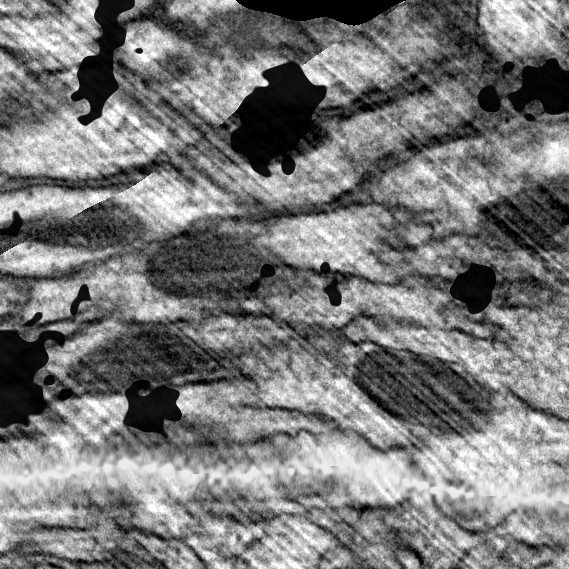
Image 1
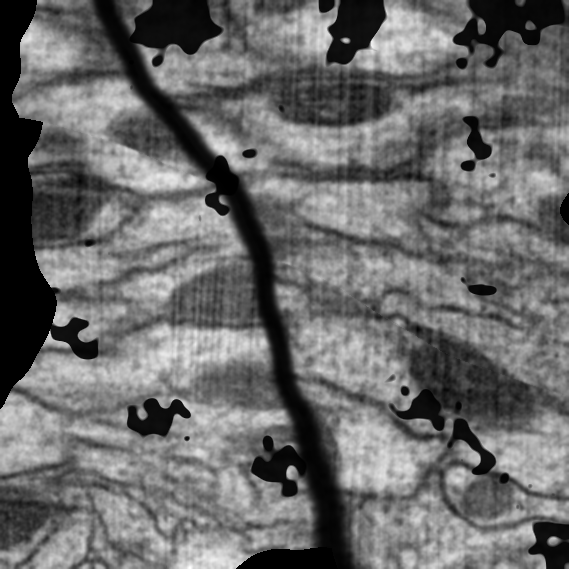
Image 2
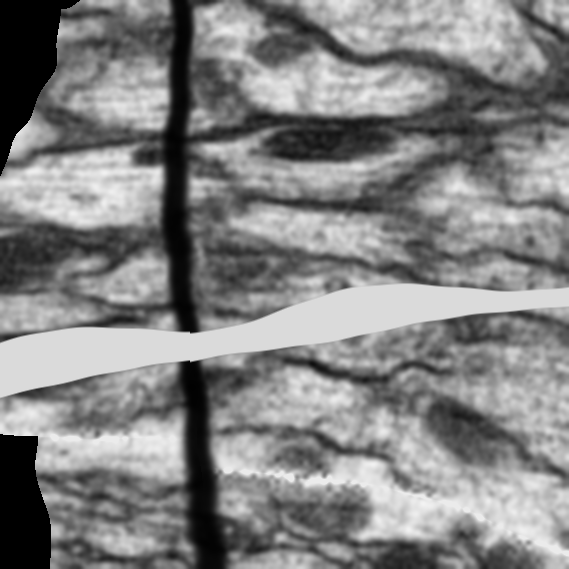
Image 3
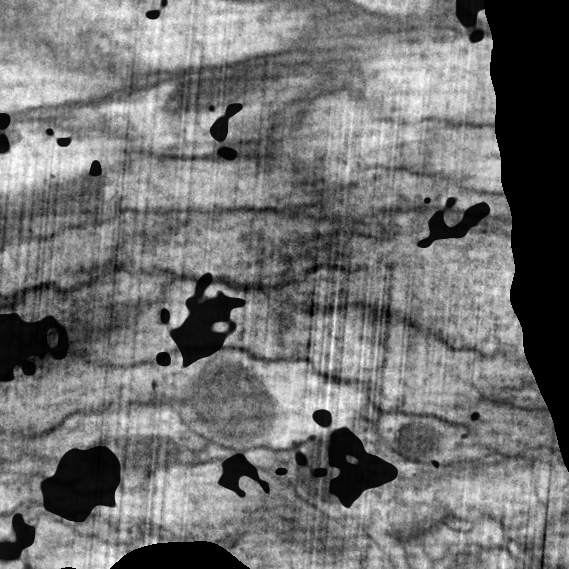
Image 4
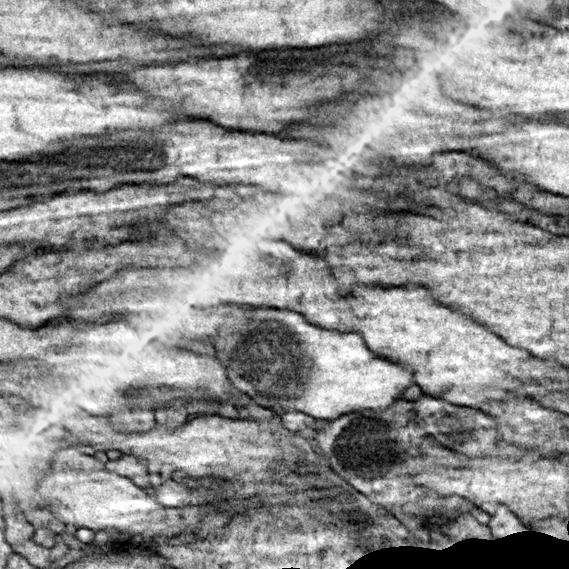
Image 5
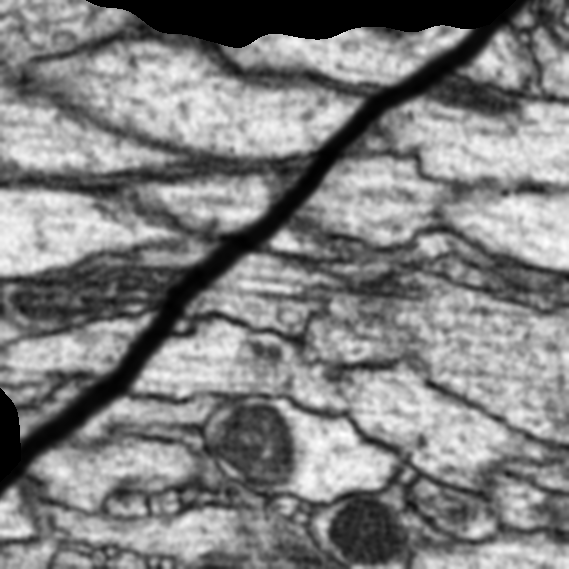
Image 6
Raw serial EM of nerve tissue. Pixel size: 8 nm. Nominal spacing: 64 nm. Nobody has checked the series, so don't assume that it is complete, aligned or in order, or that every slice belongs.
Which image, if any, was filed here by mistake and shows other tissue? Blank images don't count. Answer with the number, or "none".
none

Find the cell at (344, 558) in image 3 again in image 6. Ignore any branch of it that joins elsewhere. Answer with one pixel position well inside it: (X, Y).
(286, 505)

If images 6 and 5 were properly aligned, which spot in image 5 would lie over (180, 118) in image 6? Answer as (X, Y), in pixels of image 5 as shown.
(162, 7)

